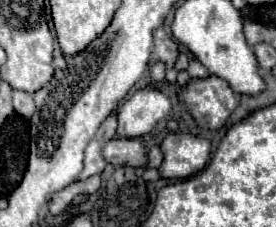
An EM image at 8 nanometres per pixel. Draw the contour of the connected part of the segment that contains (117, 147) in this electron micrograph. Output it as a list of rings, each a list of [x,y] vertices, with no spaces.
[[[114,137],[106,141],[106,145],[102,147],[102,157],[106,163],[112,165],[142,167],[146,163],[144,145],[138,139],[124,139],[124,137]]]

